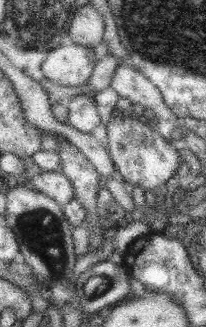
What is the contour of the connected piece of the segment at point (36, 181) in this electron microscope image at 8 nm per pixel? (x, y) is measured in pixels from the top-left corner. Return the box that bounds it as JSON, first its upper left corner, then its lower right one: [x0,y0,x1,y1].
[26,171,73,206]

